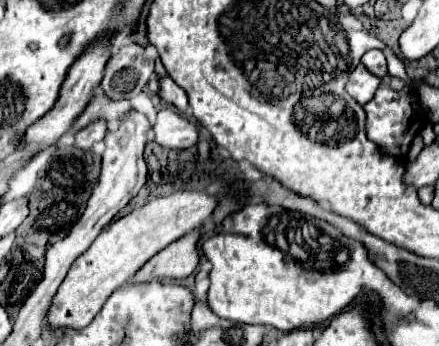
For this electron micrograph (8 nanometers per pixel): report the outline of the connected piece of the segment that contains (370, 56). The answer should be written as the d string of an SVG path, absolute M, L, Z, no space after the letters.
M370 50L362 56L362 64L378 78L384 78L386 76L386 56L382 50Z

